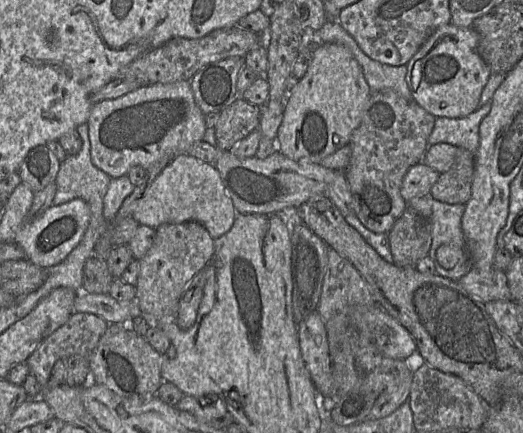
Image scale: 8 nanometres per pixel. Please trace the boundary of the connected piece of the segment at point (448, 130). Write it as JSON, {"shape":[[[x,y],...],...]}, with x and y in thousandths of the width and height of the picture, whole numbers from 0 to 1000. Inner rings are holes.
{"shape":[[[939,236],[889,270],[836,270],[830,296],[818,316],[818,339],[855,330],[868,339],[910,351],[918,333],[918,286],[937,254]]]}

